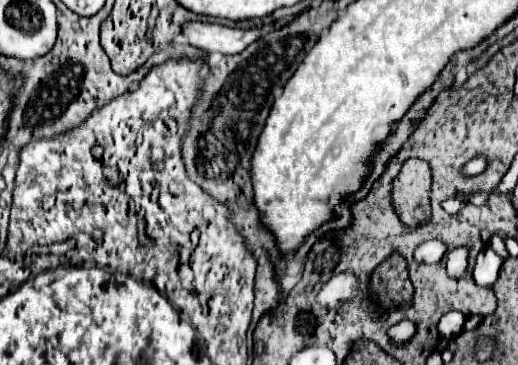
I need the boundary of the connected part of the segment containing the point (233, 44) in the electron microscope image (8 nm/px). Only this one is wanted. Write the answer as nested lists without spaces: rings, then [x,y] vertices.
[[[187,21],[183,23],[183,35],[187,37],[189,45],[203,49],[207,53],[223,53],[223,55],[235,55],[243,51],[251,41],[259,39],[261,29],[233,29],[223,25],[213,25],[205,21]]]

